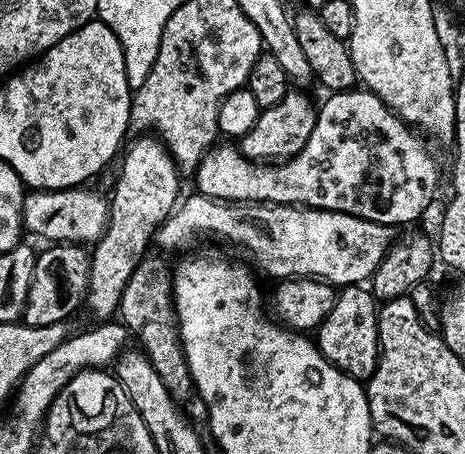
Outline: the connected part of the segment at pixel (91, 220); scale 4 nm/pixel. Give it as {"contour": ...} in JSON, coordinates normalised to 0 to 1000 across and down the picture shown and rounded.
{"contour":[[[191,414],[146,419],[71,419],[56,425],[45,485],[56,509],[82,515],[105,537],[206,535],[234,491],[234,445],[217,427]]]}

